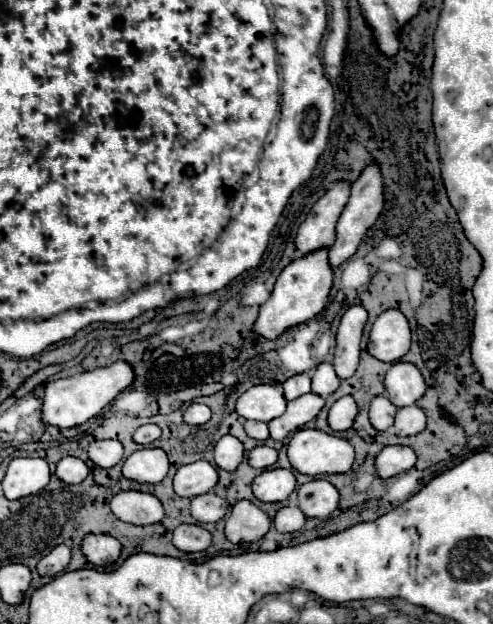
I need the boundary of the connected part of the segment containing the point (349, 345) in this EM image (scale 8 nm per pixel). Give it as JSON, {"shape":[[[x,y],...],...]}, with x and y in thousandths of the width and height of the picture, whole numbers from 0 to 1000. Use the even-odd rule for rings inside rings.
{"shape":[[[730,487],[710,490],[690,513],[682,535],[682,564],[677,564],[677,590],[690,606],[710,606],[726,587],[730,545],[742,513],[746,500]]]}

